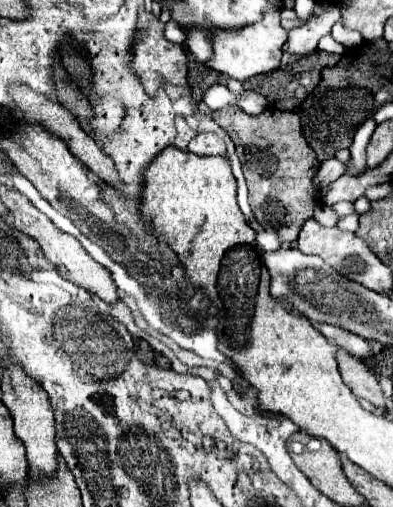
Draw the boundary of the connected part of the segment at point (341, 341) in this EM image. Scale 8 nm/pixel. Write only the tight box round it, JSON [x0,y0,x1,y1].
[318,323,370,359]

